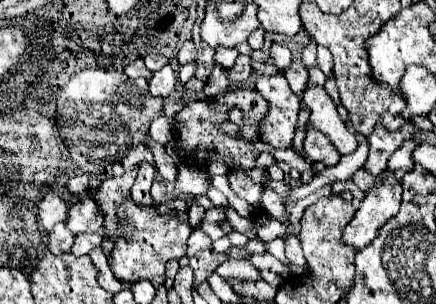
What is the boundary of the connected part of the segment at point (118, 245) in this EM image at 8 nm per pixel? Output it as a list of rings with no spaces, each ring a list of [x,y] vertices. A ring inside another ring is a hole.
[[[137,169],[127,171],[121,177],[111,177],[103,181],[93,199],[99,203],[103,211],[103,219],[107,223],[107,215],[111,215],[111,203],[117,205],[117,217],[121,225],[121,235],[113,243],[113,251],[109,253],[109,265],[115,277],[123,283],[133,283],[139,279],[149,279],[153,287],[159,287],[165,283],[165,263],[171,259],[181,259],[187,251],[187,239],[193,231],[189,225],[187,213],[183,211],[171,211],[165,215],[159,215],[153,207],[139,205],[131,199],[131,185],[135,183]],[[175,215],[175,217],[173,217]]]

